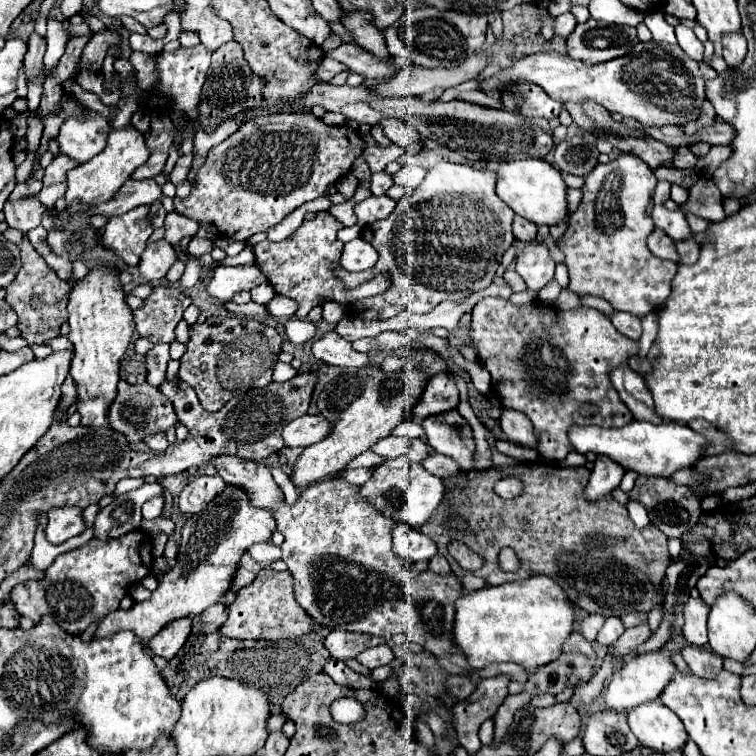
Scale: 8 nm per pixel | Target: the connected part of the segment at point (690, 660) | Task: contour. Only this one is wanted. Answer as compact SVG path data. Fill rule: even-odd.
M686 644L680 654L686 660L688 668L694 672L694 676L714 678L722 670L722 658L718 654L706 650L706 648Z

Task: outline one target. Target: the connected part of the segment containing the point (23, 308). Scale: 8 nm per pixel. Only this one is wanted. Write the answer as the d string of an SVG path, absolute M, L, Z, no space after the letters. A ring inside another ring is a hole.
M24 236L18 244L20 258L22 258L22 270L16 274L14 282L6 288L6 302L14 308L18 314L18 328L22 332L22 338L28 344L44 344L50 338L56 338L60 334L60 326L68 322L66 302L70 284L66 280L60 280L44 262L44 258L30 246L28 238Z

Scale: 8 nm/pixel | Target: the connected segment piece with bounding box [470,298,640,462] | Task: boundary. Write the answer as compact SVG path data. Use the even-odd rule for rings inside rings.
M484 298L472 310L472 330L470 340L478 350L478 360L492 374L492 388L502 398L504 408L522 410L534 424L534 434L538 438L538 454L550 460L562 462L570 452L568 430L572 426L602 426L602 428L622 428L632 422L632 414L620 400L618 392L610 382L610 370L614 366L628 362L630 354L638 354L640 346L636 340L622 336L610 318L594 308L580 306L574 312L556 310L554 306L534 308L534 306L514 306L502 298ZM548 344L552 348L552 362L538 360L540 348Z

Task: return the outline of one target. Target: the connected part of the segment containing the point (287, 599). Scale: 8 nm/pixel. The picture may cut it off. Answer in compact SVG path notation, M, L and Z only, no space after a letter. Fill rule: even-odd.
M260 570L256 580L242 588L228 606L228 618L220 626L222 636L238 640L298 640L314 630L314 620L294 598L294 578L286 572Z

